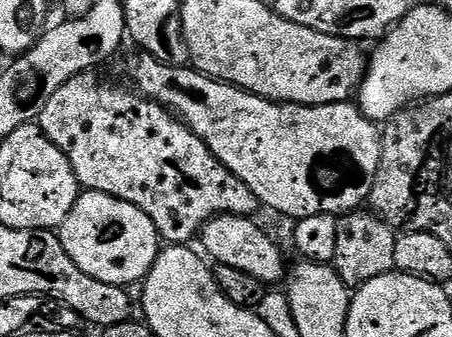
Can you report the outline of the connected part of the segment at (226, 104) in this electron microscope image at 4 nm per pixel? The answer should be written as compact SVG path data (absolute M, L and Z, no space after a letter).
M142 57L142 60L131 69L130 75L134 78L135 84L133 83L133 86L146 98L166 108L171 115L177 115L188 129L192 129L192 133L196 133L196 137L200 137L200 141L204 141L204 145L208 145L210 152L233 175L240 177L240 181L244 181L244 185L248 185L248 189L252 189L252 193L256 193L259 204L263 208L271 207L272 210L287 215L290 221L297 221L304 217L316 217L317 215L333 215L335 217L349 215L350 212L359 210L369 200L373 182L376 181L377 169L380 166L382 132L379 124L363 115L353 102L316 105L315 107L305 107L299 103L276 103L272 99L253 95L251 91L241 91L239 87L233 87L230 83L221 83L218 79L209 79L193 66L173 67L172 65L157 63L157 61L149 57Z

